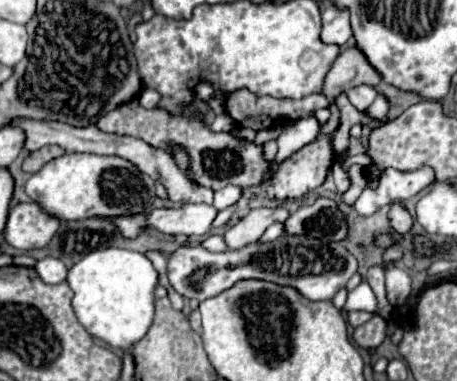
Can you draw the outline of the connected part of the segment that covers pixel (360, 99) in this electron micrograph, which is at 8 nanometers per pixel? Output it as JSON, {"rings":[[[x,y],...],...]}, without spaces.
{"rings":[[[355,86],[355,88],[351,88],[351,90],[347,92],[349,102],[351,102],[357,110],[361,110],[361,112],[365,112],[365,110],[371,106],[371,102],[375,100],[375,96],[377,96],[377,92],[375,92],[373,86]]]}

